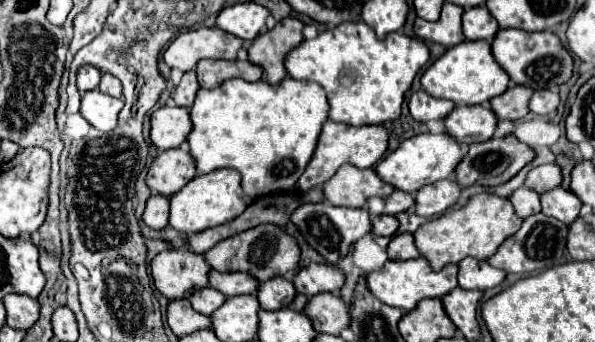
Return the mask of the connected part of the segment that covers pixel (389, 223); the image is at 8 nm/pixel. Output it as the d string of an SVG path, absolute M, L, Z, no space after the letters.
M391 215L371 217L371 223L373 223L373 229L371 229L373 235L383 235L383 237L391 237L397 231L397 227L399 227L397 219L391 217Z

